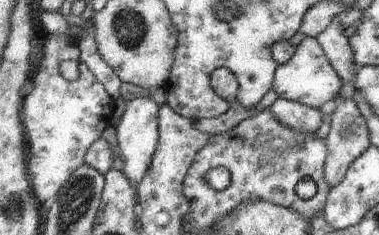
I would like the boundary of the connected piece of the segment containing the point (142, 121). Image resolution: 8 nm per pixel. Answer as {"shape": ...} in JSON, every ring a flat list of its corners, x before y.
{"shape":[[135,98,135,100,127,101,121,122,114,130,117,135,118,154,124,164,122,172,135,188,149,169,158,144,159,108,151,98]]}

